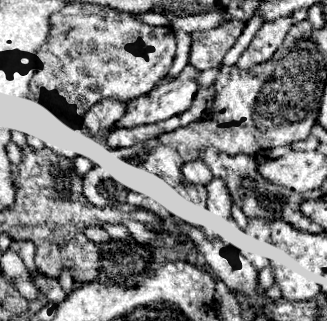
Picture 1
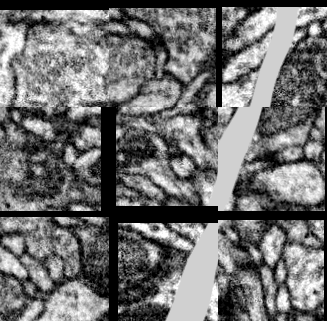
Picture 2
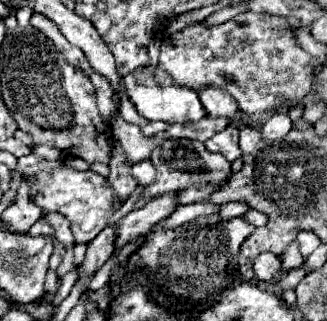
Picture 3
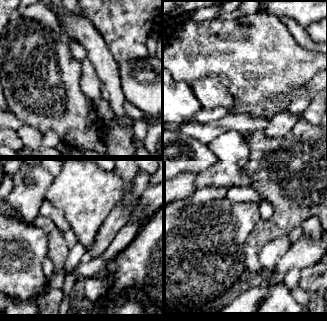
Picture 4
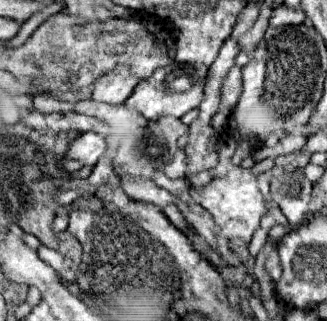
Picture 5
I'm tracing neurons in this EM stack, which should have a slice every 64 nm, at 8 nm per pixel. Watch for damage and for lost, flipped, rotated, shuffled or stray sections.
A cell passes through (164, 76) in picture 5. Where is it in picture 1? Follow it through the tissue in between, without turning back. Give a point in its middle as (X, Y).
(172, 96)

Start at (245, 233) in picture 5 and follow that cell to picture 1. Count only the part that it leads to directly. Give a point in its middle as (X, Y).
(304, 172)

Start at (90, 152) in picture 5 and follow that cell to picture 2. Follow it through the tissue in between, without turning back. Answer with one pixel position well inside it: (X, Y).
(84, 137)

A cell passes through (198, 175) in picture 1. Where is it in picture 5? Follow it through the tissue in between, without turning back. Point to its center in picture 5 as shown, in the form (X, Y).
(174, 169)

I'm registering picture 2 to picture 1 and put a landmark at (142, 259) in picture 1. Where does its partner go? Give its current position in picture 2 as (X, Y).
(139, 258)

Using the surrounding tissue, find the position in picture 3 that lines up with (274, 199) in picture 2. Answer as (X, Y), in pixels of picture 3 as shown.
(68, 199)

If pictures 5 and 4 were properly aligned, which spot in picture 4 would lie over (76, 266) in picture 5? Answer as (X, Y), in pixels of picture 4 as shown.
(252, 256)

